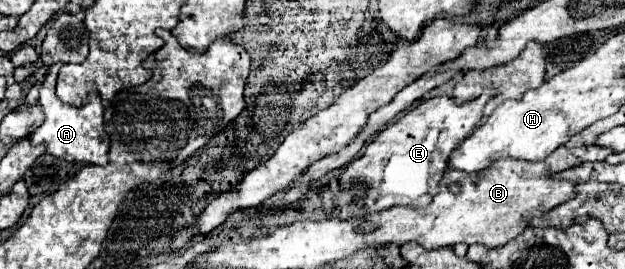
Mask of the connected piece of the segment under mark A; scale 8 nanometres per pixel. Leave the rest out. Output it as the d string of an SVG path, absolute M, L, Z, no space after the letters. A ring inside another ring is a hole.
M54 64L50 68L50 74L46 78L46 82L42 84L42 90L40 90L40 104L44 108L44 124L34 132L30 134L30 142L34 146L38 144L46 144L46 152L56 156L56 158L62 158L62 160L68 160L68 162L78 162L78 164L106 164L108 162L108 146L110 146L110 138L104 130L104 120L102 120L102 114L104 114L104 106L102 106L102 100L98 94L90 94L88 96L88 104L84 104L82 108L76 108L72 104L64 104L54 88L56 88L56 76L58 76L58 68L60 64Z

